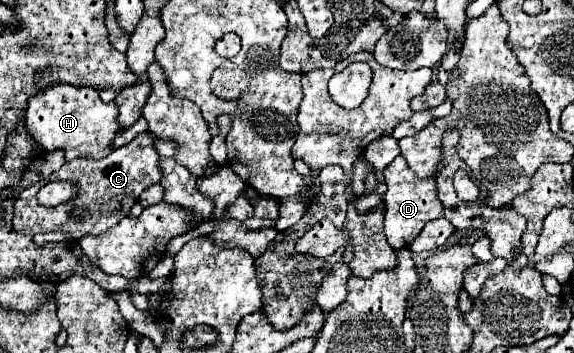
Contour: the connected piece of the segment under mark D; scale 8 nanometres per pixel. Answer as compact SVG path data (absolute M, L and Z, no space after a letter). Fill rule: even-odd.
M398 156L392 164L386 166L384 178L388 184L388 192L384 196L384 234L392 248L404 248L410 246L414 236L420 234L426 222L442 218L444 206L438 200L438 188L436 180L420 180L406 162L402 162L402 156Z

